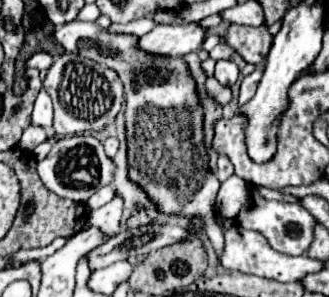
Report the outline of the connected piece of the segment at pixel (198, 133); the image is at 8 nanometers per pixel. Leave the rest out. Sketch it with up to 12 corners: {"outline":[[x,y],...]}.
{"outline":[[94,22],[54,40],[118,72],[130,178],[160,212],[200,216],[216,258],[220,182],[182,58]]}

